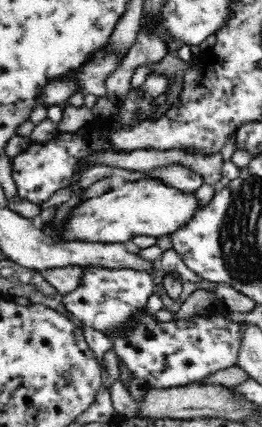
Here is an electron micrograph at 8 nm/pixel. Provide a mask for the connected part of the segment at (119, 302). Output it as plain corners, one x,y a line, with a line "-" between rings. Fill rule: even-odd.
82,266
80,284
72,292
62,296
62,305
66,312
86,326
92,326
103,333
112,333
122,322
137,315
155,291
152,276
143,270

